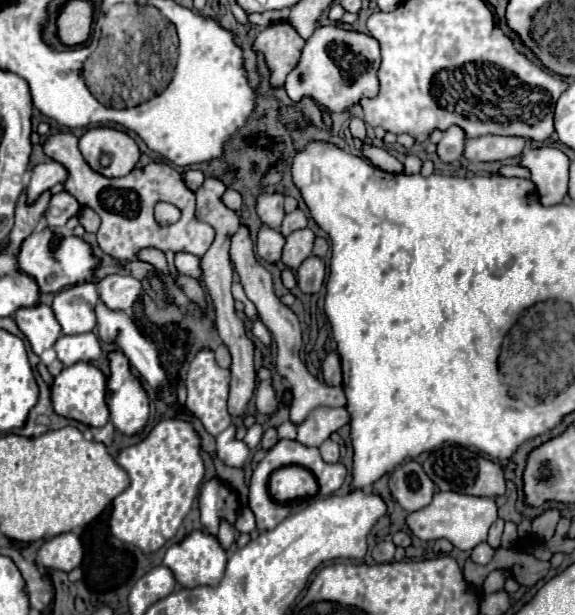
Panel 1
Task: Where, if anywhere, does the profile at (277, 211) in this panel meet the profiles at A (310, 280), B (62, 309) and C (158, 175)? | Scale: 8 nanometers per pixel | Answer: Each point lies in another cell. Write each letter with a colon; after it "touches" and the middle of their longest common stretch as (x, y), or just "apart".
A: apart
B: apart
C: apart

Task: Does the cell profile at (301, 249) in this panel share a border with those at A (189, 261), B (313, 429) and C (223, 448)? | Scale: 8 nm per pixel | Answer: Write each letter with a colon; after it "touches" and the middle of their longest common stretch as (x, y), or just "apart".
A: apart
B: apart
C: apart

